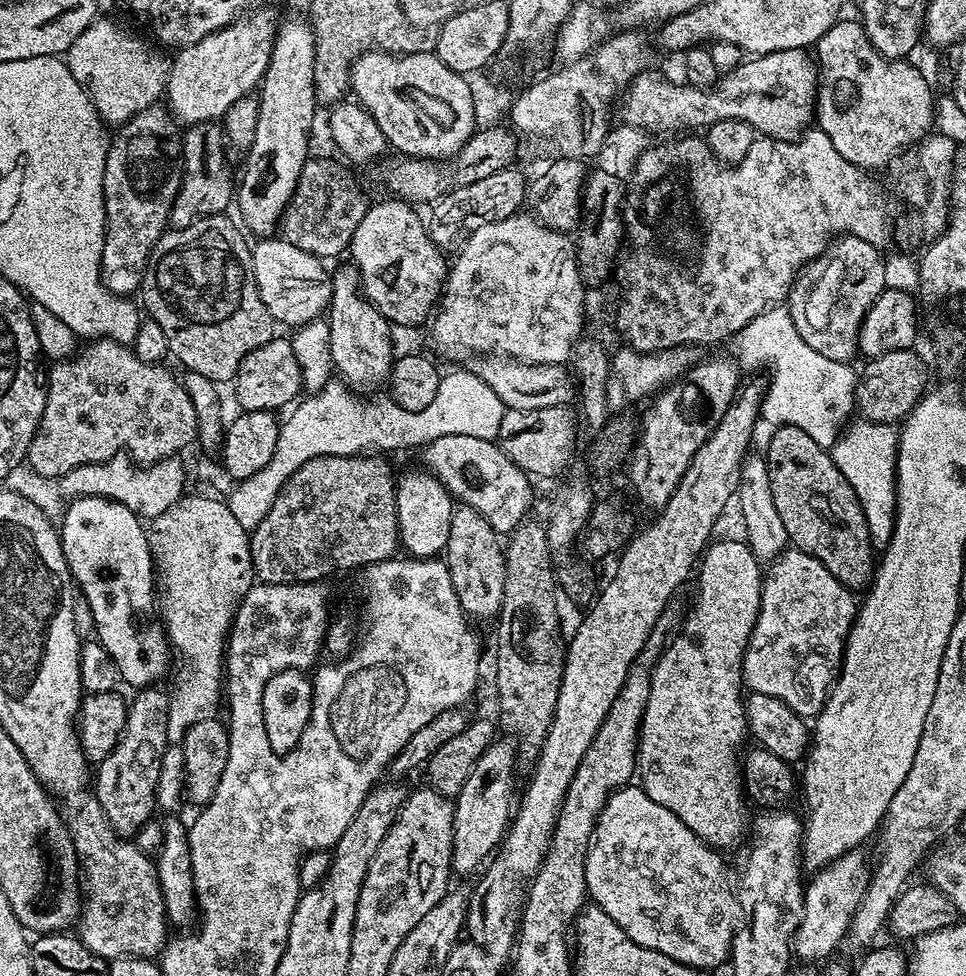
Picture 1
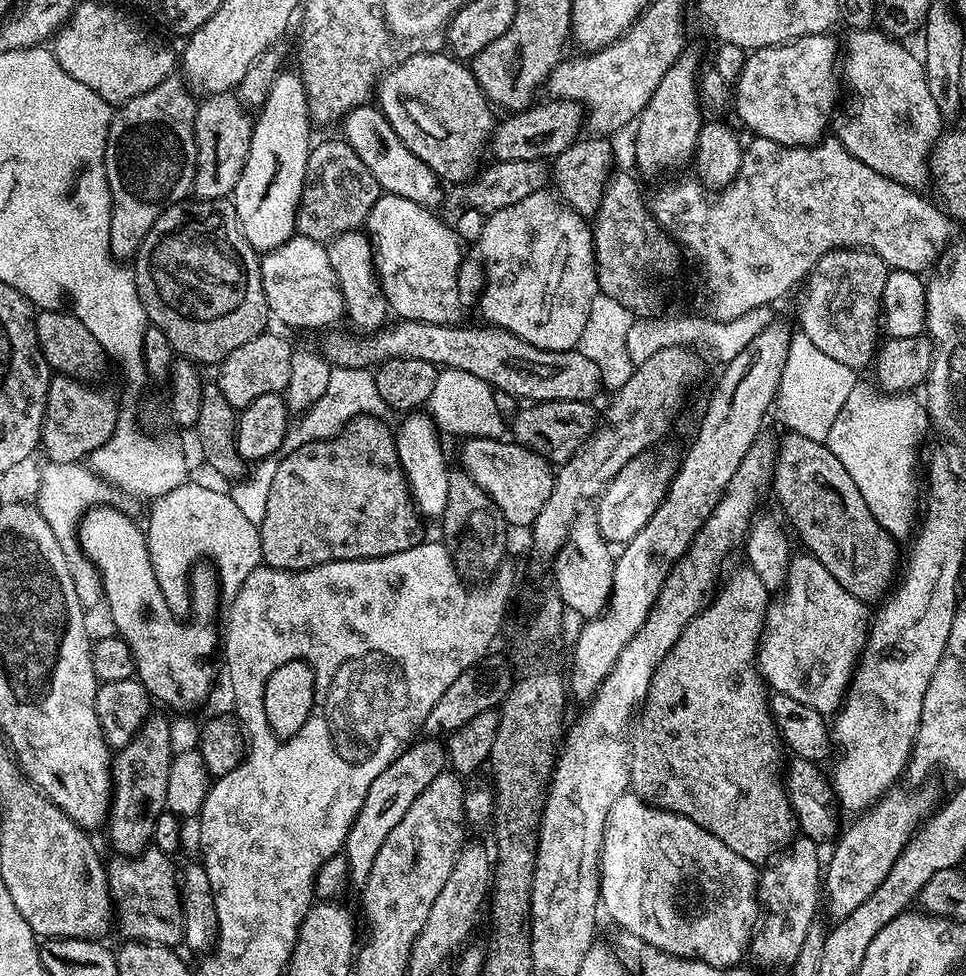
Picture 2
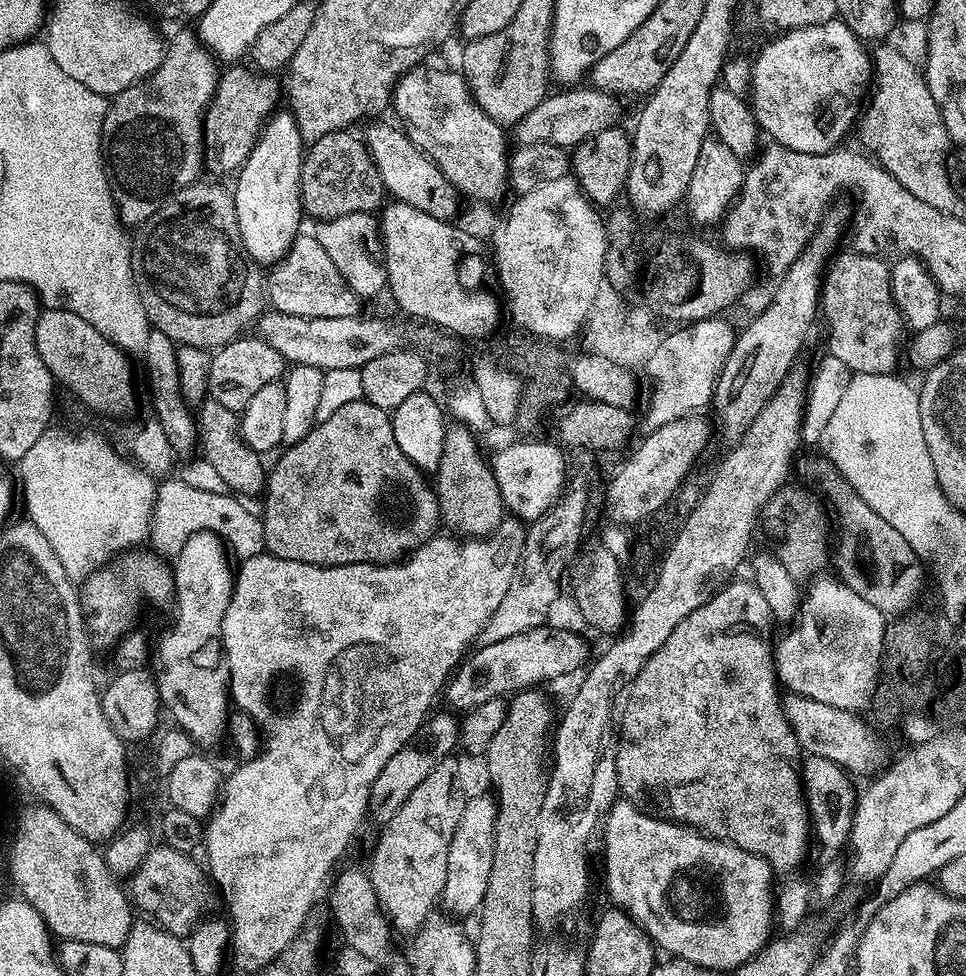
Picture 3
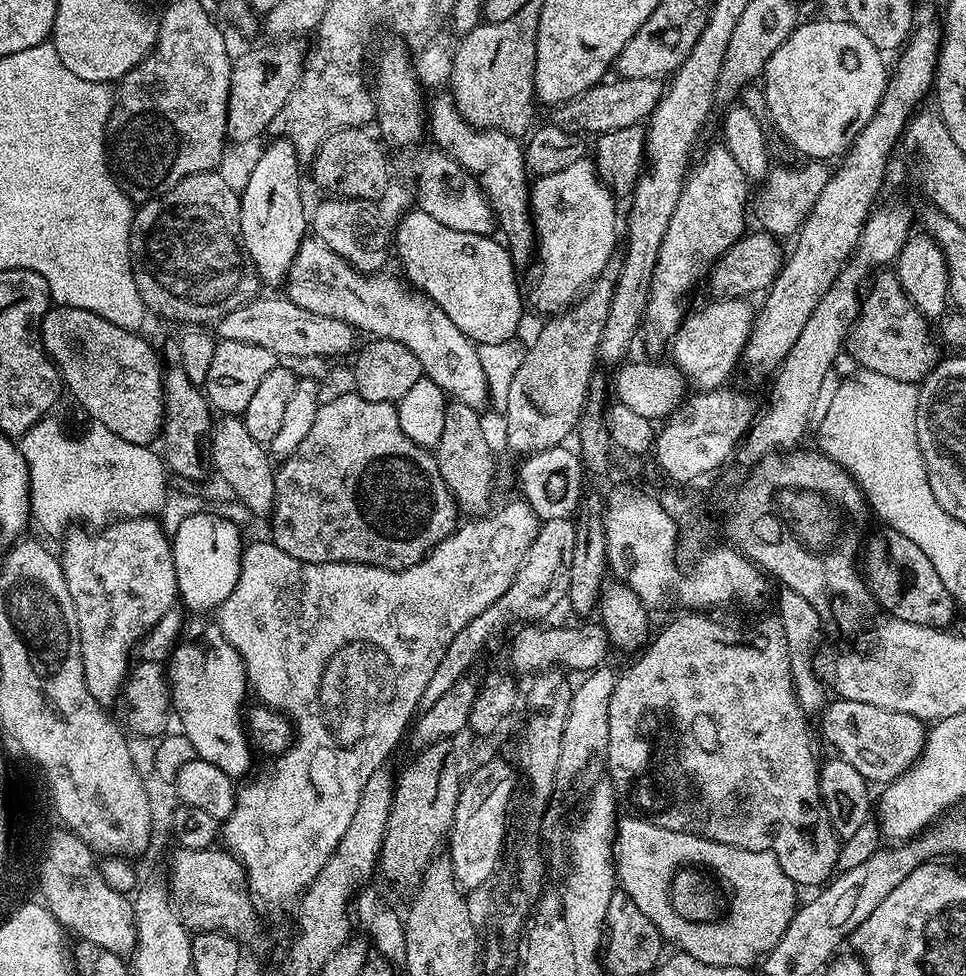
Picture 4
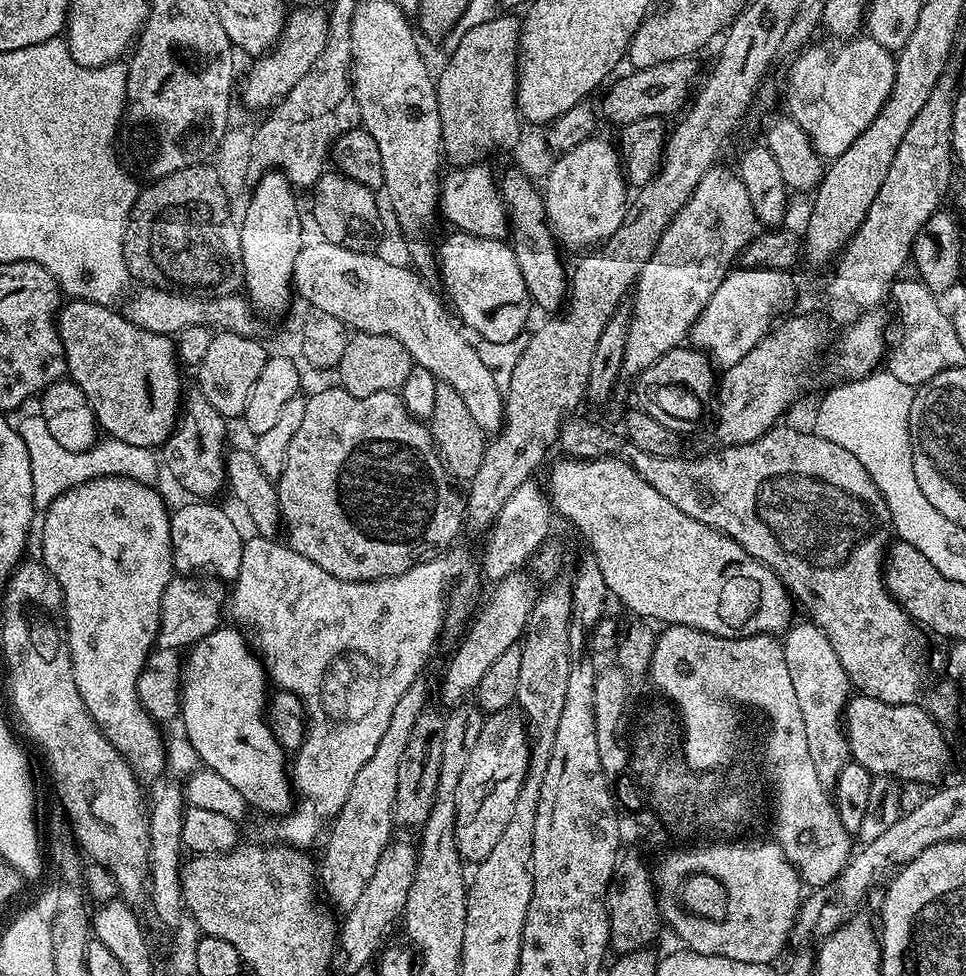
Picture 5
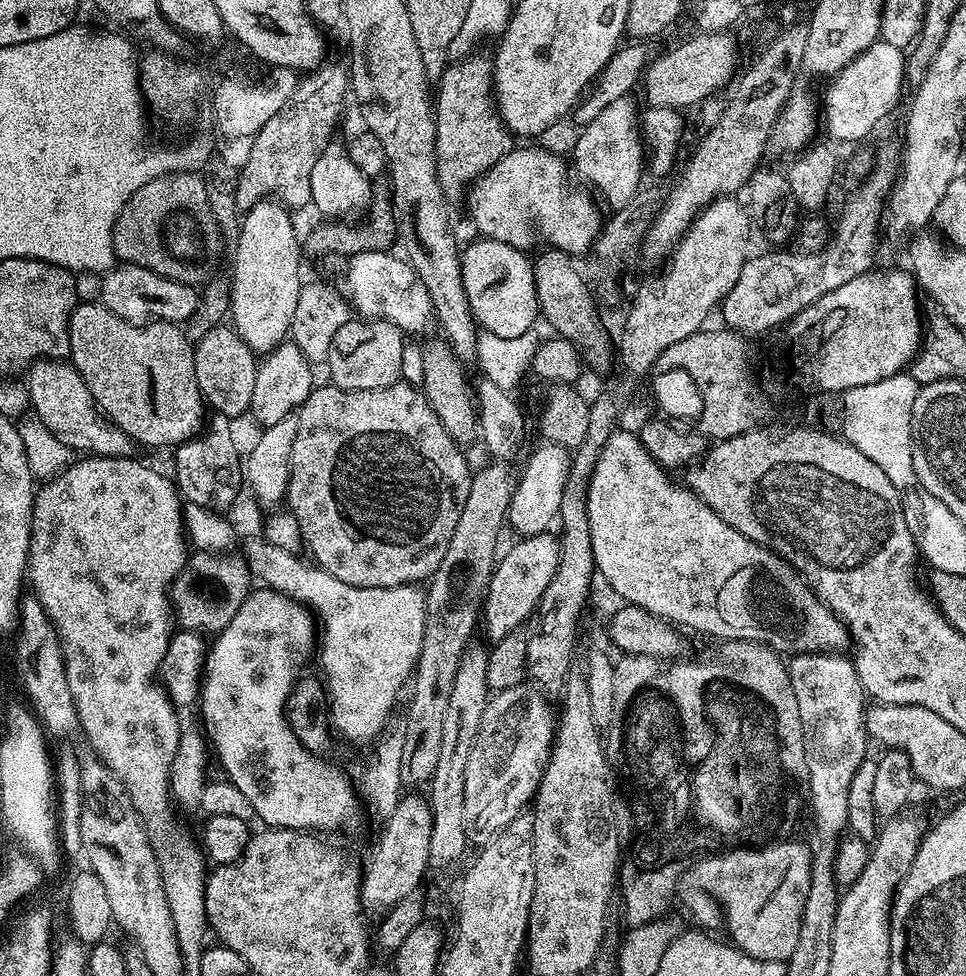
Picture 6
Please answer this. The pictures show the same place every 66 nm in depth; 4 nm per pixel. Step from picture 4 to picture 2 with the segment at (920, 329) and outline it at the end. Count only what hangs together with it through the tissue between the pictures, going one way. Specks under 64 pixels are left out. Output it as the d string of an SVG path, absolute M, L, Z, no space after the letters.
M838 248L835 252L826 253L812 267L803 285L804 301L800 304L799 331L804 332L827 357L855 370L862 370L867 364L869 367L878 351L876 335L881 335L882 332L880 299L889 271L882 258L878 258L878 254L868 251L867 248Z

